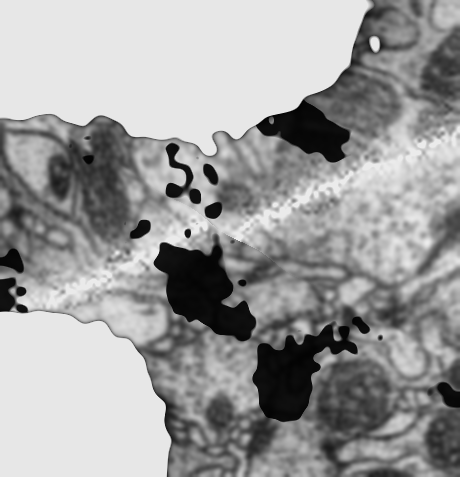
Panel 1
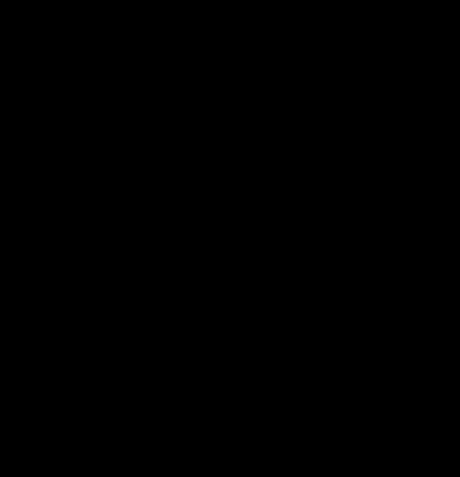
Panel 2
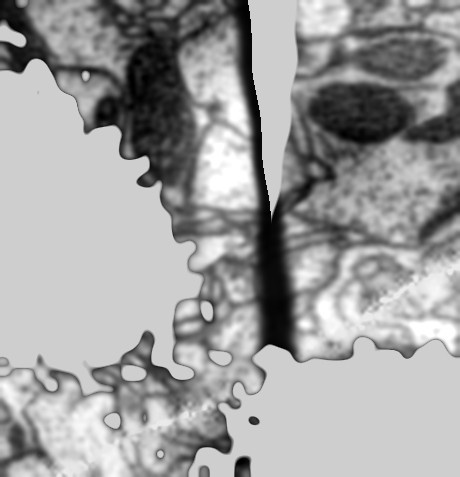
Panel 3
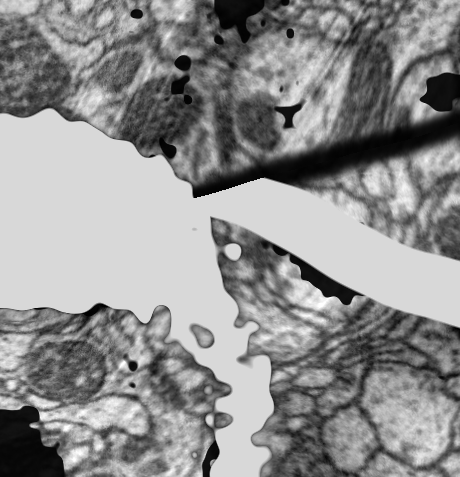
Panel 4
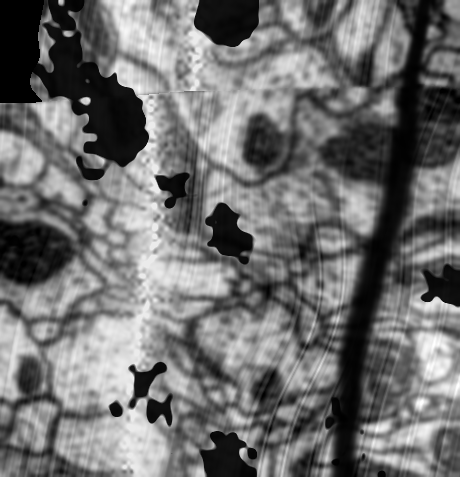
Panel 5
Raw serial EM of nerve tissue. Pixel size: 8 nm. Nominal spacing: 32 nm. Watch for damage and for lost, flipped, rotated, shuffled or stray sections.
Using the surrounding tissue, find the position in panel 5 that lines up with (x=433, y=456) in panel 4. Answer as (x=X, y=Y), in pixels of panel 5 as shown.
(x=68, y=399)

